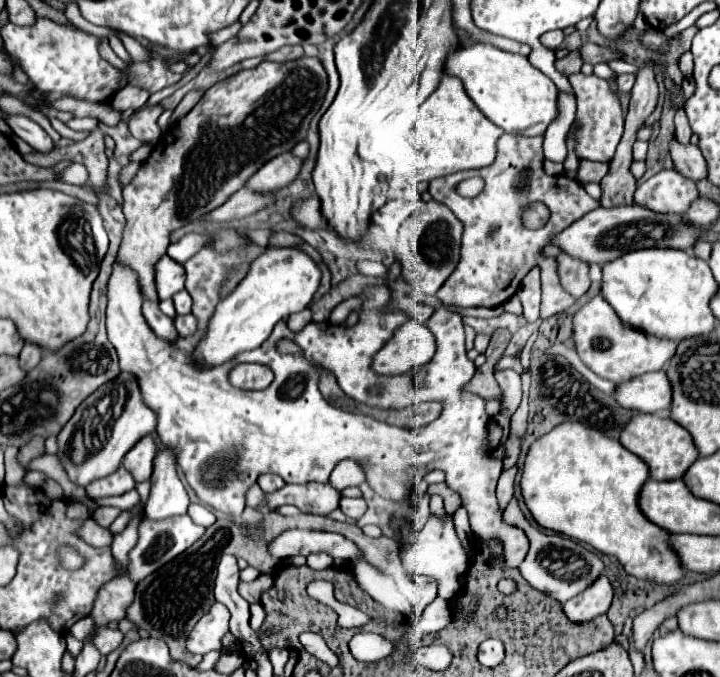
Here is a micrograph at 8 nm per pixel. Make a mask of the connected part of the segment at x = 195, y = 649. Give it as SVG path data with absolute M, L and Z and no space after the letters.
M214 602L212 608L208 610L208 614L204 614L200 618L200 622L197 622L194 629L190 632L187 637L187 648L191 653L210 652L212 648L222 648L220 644L220 638L228 632L228 620L230 620L230 612L224 604L220 602Z

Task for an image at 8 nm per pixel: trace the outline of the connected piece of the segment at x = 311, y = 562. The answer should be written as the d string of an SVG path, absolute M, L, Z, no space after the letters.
M310 554L306 560L306 566L310 566L312 570L324 570L334 566L334 560L328 554Z

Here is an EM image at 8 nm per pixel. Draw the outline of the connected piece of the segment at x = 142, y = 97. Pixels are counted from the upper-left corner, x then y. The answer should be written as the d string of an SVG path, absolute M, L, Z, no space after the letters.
M126 86L124 90L120 90L120 92L116 92L116 94L112 96L110 106L112 106L114 110L118 110L118 112L128 110L128 108L138 110L138 108L142 108L142 106L148 102L148 98L150 98L150 92L148 92L148 90L134 88L134 86Z

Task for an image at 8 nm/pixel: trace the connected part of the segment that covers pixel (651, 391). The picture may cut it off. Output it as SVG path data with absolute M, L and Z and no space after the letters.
M664 370L648 372L646 376L636 376L626 384L618 384L612 396L622 408L638 412L658 412L672 404L672 388Z

